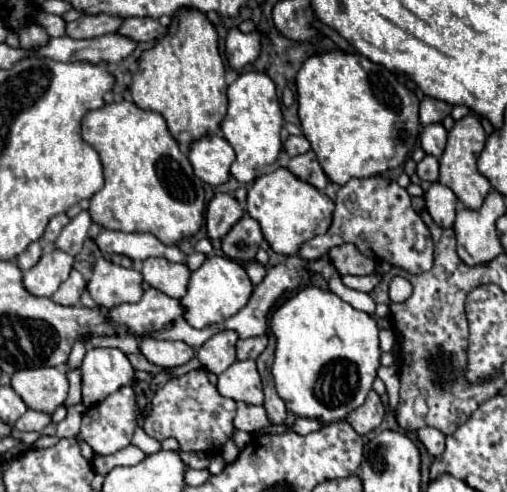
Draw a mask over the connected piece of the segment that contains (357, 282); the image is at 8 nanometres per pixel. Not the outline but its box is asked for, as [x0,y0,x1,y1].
[343,273,381,293]

